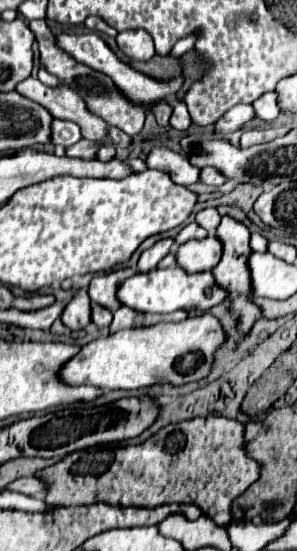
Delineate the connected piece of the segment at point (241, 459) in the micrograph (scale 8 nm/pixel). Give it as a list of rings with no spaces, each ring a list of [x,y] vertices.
[[[221,415],[195,417],[161,429],[145,443],[115,447],[115,461],[101,475],[75,475],[47,467],[39,473],[47,485],[49,505],[89,505],[105,501],[121,507],[157,507],[171,503],[197,503],[217,525],[231,521],[231,501],[241,495],[255,479],[259,465],[245,455],[243,425]]]

